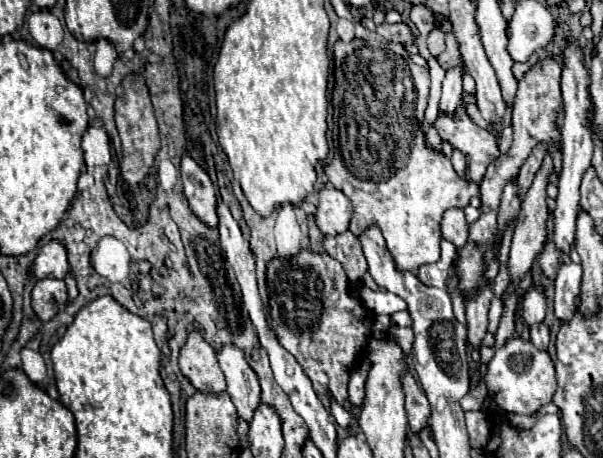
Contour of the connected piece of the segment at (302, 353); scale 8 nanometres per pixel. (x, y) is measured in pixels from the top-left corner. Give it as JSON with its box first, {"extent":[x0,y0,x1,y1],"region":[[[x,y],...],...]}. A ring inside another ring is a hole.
{"extent":[267,250,373,410],"region":[[[303,250],[297,256],[289,260],[271,260],[267,268],[267,284],[269,284],[269,318],[271,328],[275,330],[279,342],[289,350],[297,362],[303,366],[305,374],[311,378],[313,388],[321,402],[329,406],[329,400],[325,392],[329,390],[339,404],[345,406],[345,410],[353,410],[353,406],[347,400],[347,382],[351,376],[351,370],[357,362],[361,362],[365,354],[365,344],[369,338],[369,330],[373,324],[373,314],[361,304],[361,300],[355,296],[355,292],[349,286],[347,274],[343,266],[333,260],[329,254],[317,254],[311,250]]]}

